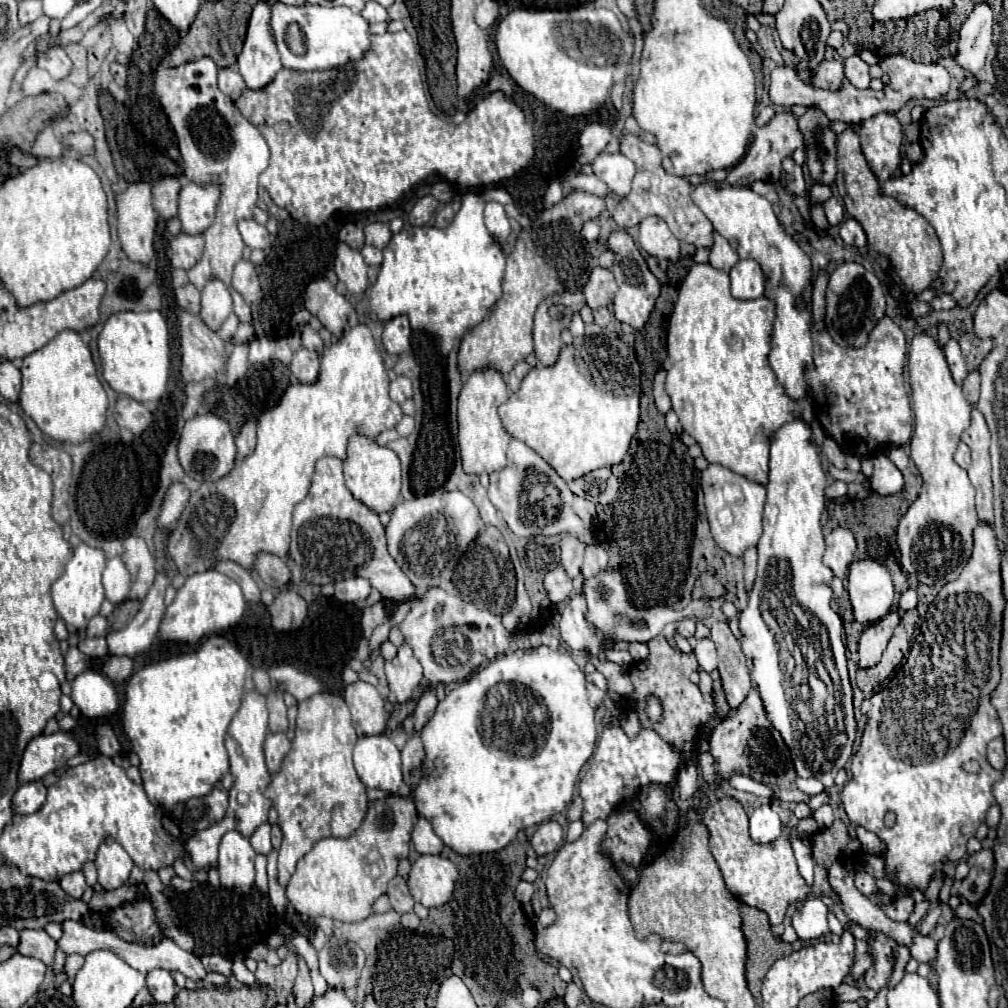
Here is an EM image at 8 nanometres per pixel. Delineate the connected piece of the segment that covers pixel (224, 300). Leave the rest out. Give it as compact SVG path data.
M213 278L205 284L201 290L201 312L199 316L203 322L211 328L217 330L223 320L233 312L233 300L231 300L231 288L221 282L219 278Z

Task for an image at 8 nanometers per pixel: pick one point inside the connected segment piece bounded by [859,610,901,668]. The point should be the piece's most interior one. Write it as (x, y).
(873, 641)

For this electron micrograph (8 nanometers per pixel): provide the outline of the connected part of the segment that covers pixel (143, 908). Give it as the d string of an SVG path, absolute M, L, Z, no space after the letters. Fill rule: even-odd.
M139 900L133 904L125 904L117 910L105 914L113 932L133 944L151 946L153 936L159 932L155 924L155 910L151 900Z

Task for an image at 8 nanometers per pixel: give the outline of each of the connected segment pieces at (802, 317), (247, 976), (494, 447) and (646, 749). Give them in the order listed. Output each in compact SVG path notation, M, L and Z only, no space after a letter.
M705 182L695 186L693 196L701 212L713 222L713 228L729 240L741 258L753 258L765 272L763 296L775 304L775 320L771 332L769 366L791 400L801 400L807 394L807 368L813 364L813 340L811 340L811 260L799 248L799 244L783 230L779 218L773 212L771 202L755 194L749 188L719 188L717 182Z
M239 956L239 958L233 958L233 974L235 974L235 978L241 982L241 984L245 984L245 986L255 986L255 974L253 972L249 972L247 970L247 966L243 964L243 956Z
M485 368L479 372L469 374L465 380L461 394L459 394L459 410L457 410L457 422L459 422L459 450L461 450L461 462L463 470L467 474L491 474L507 466L507 446L511 442L511 436L507 436L497 408L507 400L507 388L503 382L503 376L495 372L493 368Z
M621 726L605 728L591 756L591 764L581 778L581 798L585 800L583 822L591 824L597 818L607 818L613 806L633 796L639 786L651 782L673 782L677 776L677 768L681 768L679 758L655 730L641 730L635 740L629 740Z

